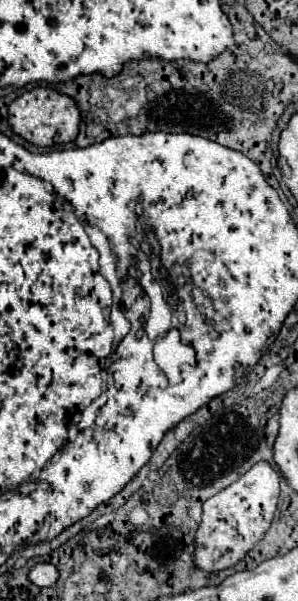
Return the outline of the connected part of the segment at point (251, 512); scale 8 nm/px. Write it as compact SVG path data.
M258 462L234 484L206 500L202 522L194 540L194 564L204 572L216 572L240 562L270 528L280 494L278 486L280 474L268 462Z

